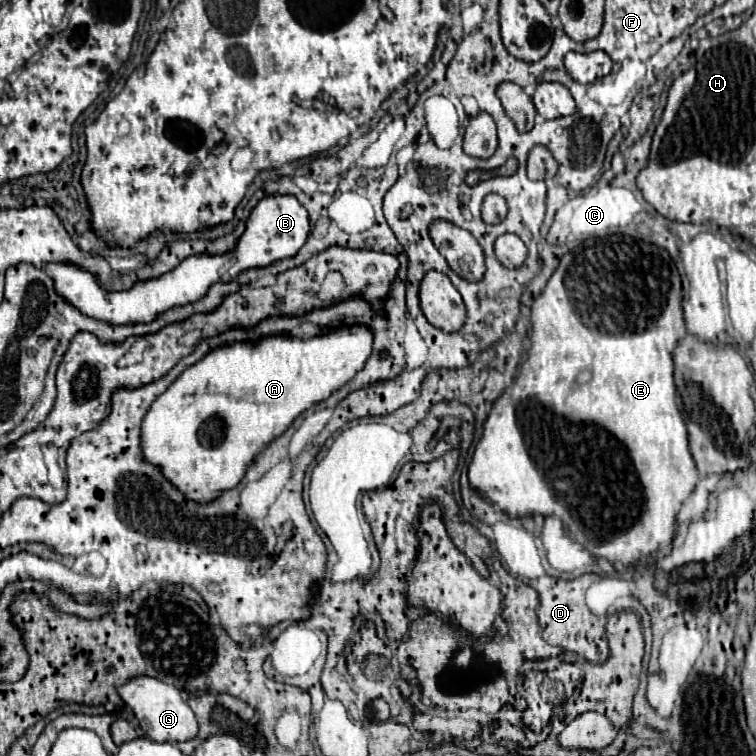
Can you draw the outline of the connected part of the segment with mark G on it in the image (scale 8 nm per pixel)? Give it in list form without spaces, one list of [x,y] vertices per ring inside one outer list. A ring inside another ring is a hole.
[[[136,677],[130,679],[126,685],[122,685],[118,689],[118,695],[124,699],[124,703],[134,711],[136,719],[140,721],[142,731],[158,741],[158,743],[180,743],[180,741],[188,741],[194,739],[198,733],[198,723],[196,717],[192,713],[192,709],[188,707],[188,703],[182,701],[180,691],[176,687],[170,687],[154,677]]]

